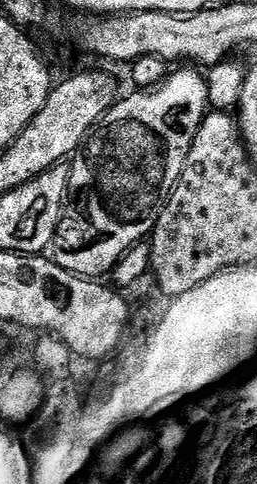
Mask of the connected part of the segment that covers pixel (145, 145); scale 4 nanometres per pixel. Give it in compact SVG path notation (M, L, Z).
M189 69L193 70L168 73L154 88L139 88L134 91L136 94L128 98L120 97L91 125L69 162L69 197L62 207L59 223L55 225L55 235L51 237L49 257L52 262L74 274L82 274L84 278L98 279L103 276L111 265L115 266L120 261L124 253L125 243L119 237L134 222L141 221L151 209L152 213L160 205L169 174L181 176L181 168L195 133L209 112L207 79L195 71L198 69Z

